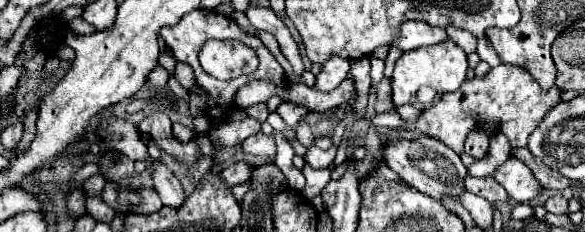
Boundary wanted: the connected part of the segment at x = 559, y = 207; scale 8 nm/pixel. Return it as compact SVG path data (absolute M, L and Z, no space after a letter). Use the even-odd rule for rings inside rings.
M552 196L544 202L544 208L552 214L566 214L568 212L568 200L564 196Z

